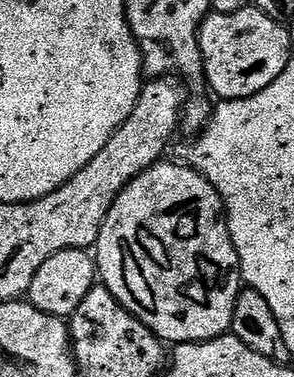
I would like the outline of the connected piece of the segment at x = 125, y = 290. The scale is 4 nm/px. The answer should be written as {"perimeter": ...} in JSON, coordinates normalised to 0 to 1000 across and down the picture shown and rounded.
{"perimeter":[[[541,424],[500,451],[476,456],[439,483],[425,499],[405,509],[374,557],[361,565],[361,578],[347,586],[347,602],[333,618],[327,645],[327,716],[340,729],[344,756],[364,759],[381,775],[381,785],[412,812],[463,849],[486,854],[531,894],[548,897],[565,912],[616,912],[626,907],[704,907],[724,897],[741,897],[782,875],[782,841],[796,825],[796,798],[810,790],[816,767],[816,719],[810,711],[810,671],[789,647],[782,607],[769,592],[755,525],[735,509],[735,499],[697,467],[673,459],[656,440],[605,430],[565,430]]]}

